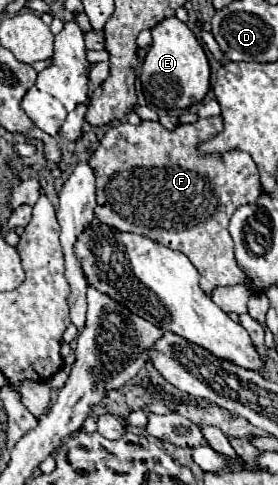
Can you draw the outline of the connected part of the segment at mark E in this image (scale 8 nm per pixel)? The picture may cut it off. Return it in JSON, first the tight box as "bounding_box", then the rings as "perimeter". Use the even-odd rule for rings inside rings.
{"bounding_box":[141,16,209,110],"perimeter":[[[175,16],[159,22],[153,30],[153,44],[141,68],[141,84],[147,102],[163,110],[183,110],[197,104],[209,92],[209,62],[195,34]]]}

